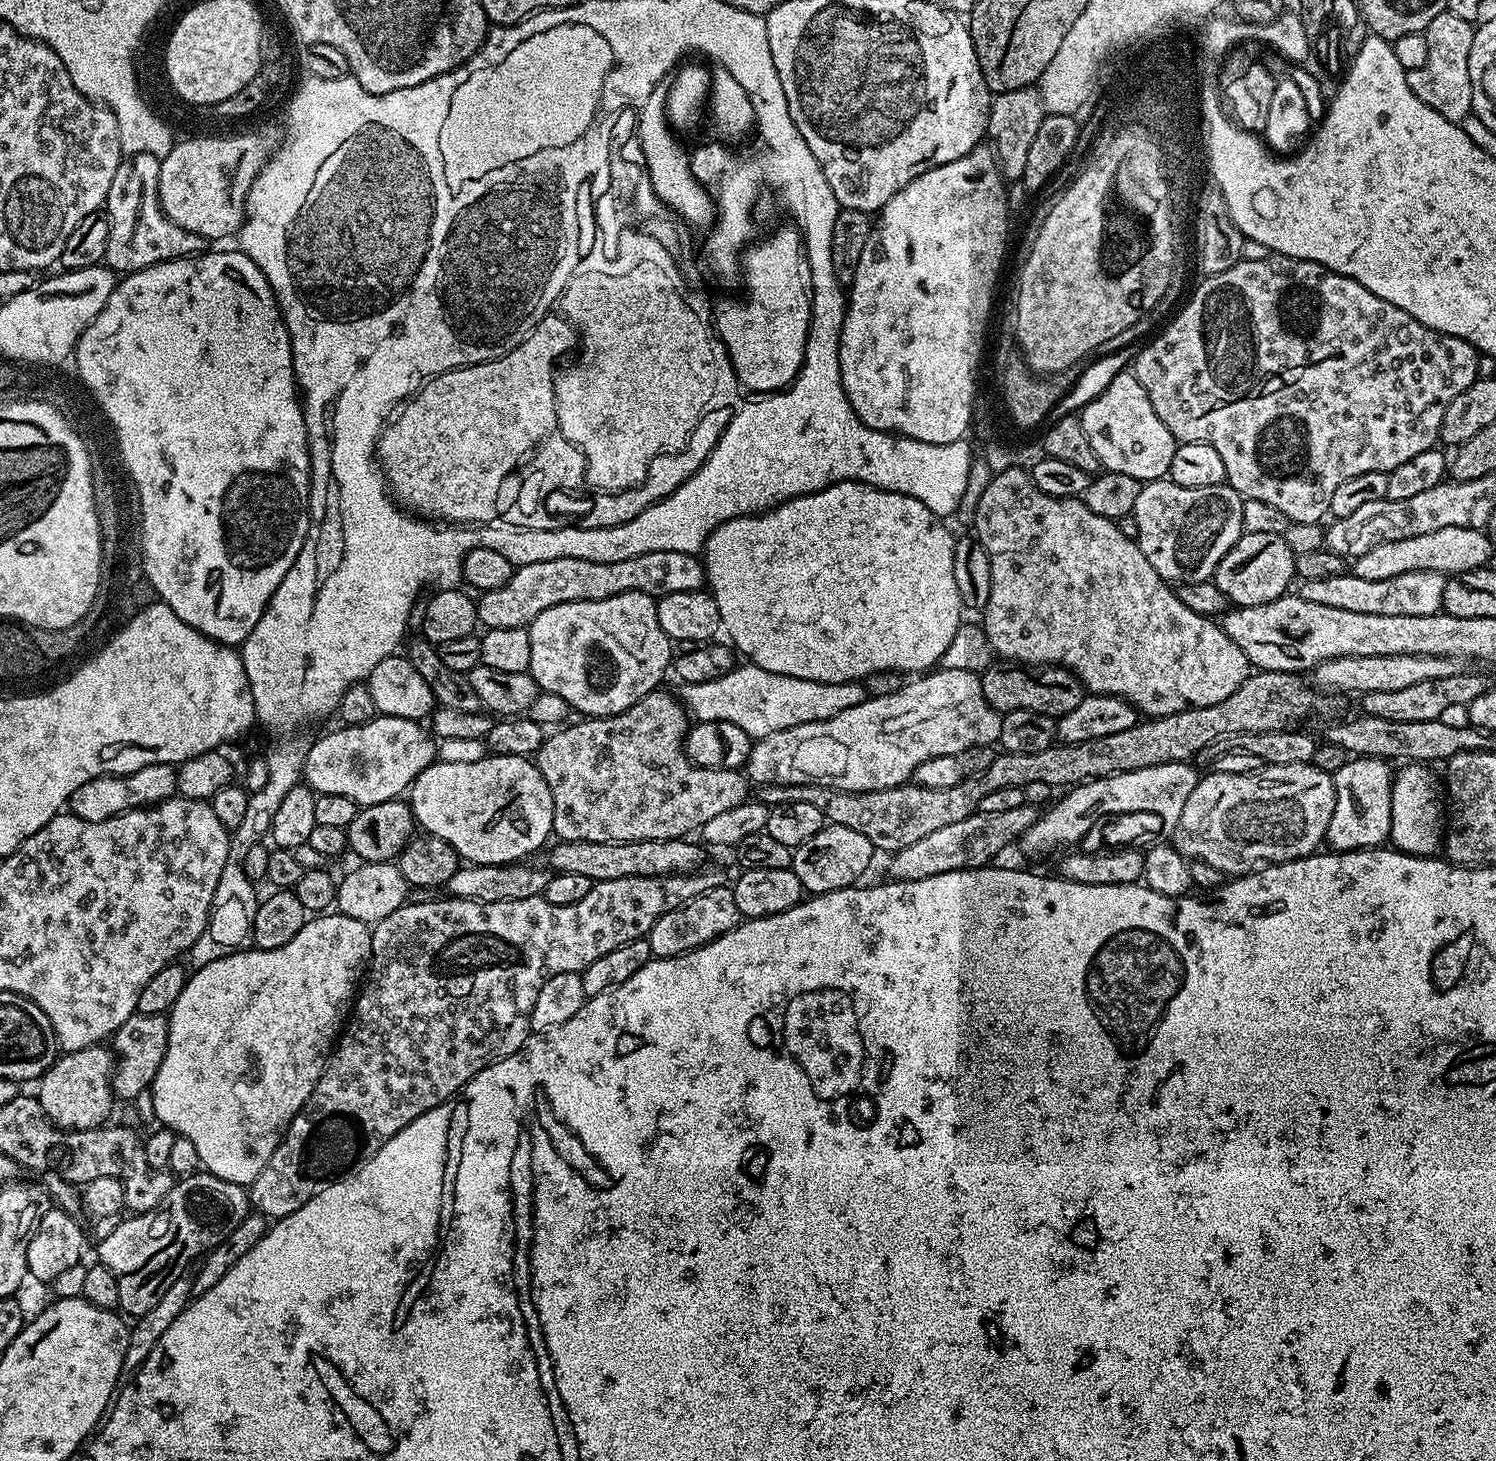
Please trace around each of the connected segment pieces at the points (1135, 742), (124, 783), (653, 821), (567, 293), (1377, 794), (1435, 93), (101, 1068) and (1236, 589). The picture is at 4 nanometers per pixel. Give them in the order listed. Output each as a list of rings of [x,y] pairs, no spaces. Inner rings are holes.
[[[1263,670],[1253,671],[1230,694],[1230,698],[1222,698],[1214,706],[1205,708],[1191,708],[1178,714],[1169,716],[1158,716],[1155,718],[1144,718],[1130,730],[1121,730],[1118,734],[1110,734],[1106,738],[1093,738],[1091,742],[1078,742],[1077,744],[1055,743],[1051,748],[1038,750],[1038,754],[1014,754],[1013,752],[1001,751],[990,762],[990,770],[986,770],[977,776],[965,776],[958,786],[949,786],[946,790],[926,790],[921,784],[899,784],[890,790],[874,790],[873,792],[839,792],[833,788],[827,788],[821,784],[765,784],[759,789],[758,799],[760,803],[769,806],[785,804],[786,802],[807,802],[810,806],[822,810],[825,821],[838,826],[850,826],[850,830],[858,830],[870,838],[873,849],[880,848],[885,854],[891,854],[898,850],[906,850],[906,846],[919,842],[921,838],[927,838],[932,832],[942,830],[945,826],[951,826],[954,822],[962,822],[962,818],[970,818],[979,809],[982,798],[993,790],[1006,790],[1010,786],[1025,788],[1030,782],[1046,782],[1053,790],[1064,790],[1069,786],[1085,784],[1088,780],[1097,780],[1113,776],[1119,772],[1130,770],[1142,770],[1146,766],[1162,766],[1175,760],[1185,762],[1191,761],[1191,756],[1196,756],[1207,744],[1220,740],[1223,736],[1235,738],[1242,732],[1269,732],[1270,730],[1282,730],[1292,728],[1299,720],[1312,716],[1317,712],[1320,716],[1328,716],[1336,708],[1337,697],[1332,694],[1325,694],[1317,690],[1311,683],[1304,684],[1305,677],[1295,672],[1265,672]]]
[[[151,764],[125,776],[99,776],[85,782],[83,786],[78,786],[78,790],[74,790],[67,807],[71,815],[86,822],[102,822],[123,812],[132,812],[136,808],[147,808],[162,800],[170,800],[175,795],[177,795],[176,768],[170,764]]]
[[[664,690],[651,692],[618,714],[586,718],[581,724],[568,724],[545,739],[536,751],[534,763],[546,786],[550,786],[550,798],[554,802],[552,830],[560,840],[679,840],[695,833],[703,824],[710,822],[710,818],[723,814],[725,810],[734,810],[734,806],[749,799],[750,781],[743,771],[735,768],[710,770],[690,762],[684,753],[690,716],[685,705],[675,695],[672,696],[667,696]]]
[[[622,254],[616,260],[596,256],[596,260],[586,261],[580,276],[564,287],[564,295],[558,301],[559,311],[576,329],[580,343],[581,364],[555,373],[554,392],[560,432],[584,456],[584,481],[590,493],[590,507],[582,518],[585,528],[613,528],[630,522],[642,510],[674,494],[714,450],[715,444],[708,440],[711,452],[684,452],[684,440],[688,440],[692,423],[700,421],[700,408],[711,396],[715,365],[698,318],[676,322],[680,314],[690,314],[691,305],[686,300],[670,302],[670,290],[656,288],[656,284],[666,280],[666,276],[654,274],[654,266],[624,264]]]
[[[1370,756],[1350,758],[1342,770],[1332,773],[1334,782],[1334,814],[1330,814],[1330,826],[1326,844],[1333,852],[1357,852],[1359,848],[1381,847],[1392,834],[1392,777],[1394,768],[1387,760],[1373,760]]]
[[[1446,11],[1438,14],[1434,22],[1426,30],[1430,54],[1426,56],[1426,66],[1418,66],[1418,70],[1408,73],[1410,90],[1430,110],[1438,110],[1442,118],[1460,124],[1467,116],[1473,115],[1472,83],[1470,82],[1470,46],[1474,42],[1476,28],[1466,18],[1458,18],[1458,14]]]
[[[91,1044],[88,1048],[64,1052],[57,1055],[56,1060],[44,1071],[38,1081],[38,1099],[42,1110],[60,1128],[67,1128],[73,1132],[90,1130],[109,1123],[108,1115],[112,1112],[114,1097],[112,1095],[112,1065],[114,1053],[111,1047]]]
[[[1245,532],[1226,550],[1222,562],[1218,562],[1214,583],[1222,594],[1226,594],[1229,605],[1245,608],[1262,606],[1285,595],[1297,579],[1297,555],[1287,545],[1286,538],[1278,534],[1250,534]]]

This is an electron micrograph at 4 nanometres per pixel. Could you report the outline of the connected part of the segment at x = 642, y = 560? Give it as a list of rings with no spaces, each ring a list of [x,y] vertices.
[[[654,550],[650,554],[638,554],[638,558],[625,558],[622,562],[586,562],[586,558],[554,558],[554,562],[530,562],[530,566],[516,568],[506,586],[483,593],[476,600],[476,619],[485,629],[514,630],[527,628],[534,622],[534,618],[538,618],[538,614],[542,614],[542,610],[550,610],[550,606],[566,602],[598,602],[627,592],[645,592],[648,596],[659,598],[666,594],[698,592],[705,584],[703,563],[691,552]]]

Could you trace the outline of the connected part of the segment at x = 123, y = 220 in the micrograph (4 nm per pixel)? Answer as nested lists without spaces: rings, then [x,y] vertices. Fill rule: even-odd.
[[[149,152],[137,156],[125,155],[118,170],[114,170],[114,182],[110,182],[106,201],[110,238],[106,238],[106,254],[103,258],[103,263],[111,268],[113,273],[137,272],[155,264],[198,256],[209,251],[210,242],[205,236],[182,230],[182,226],[178,226],[164,213],[155,191],[148,190],[140,200],[140,184],[154,186],[158,182],[160,162],[161,157]]]

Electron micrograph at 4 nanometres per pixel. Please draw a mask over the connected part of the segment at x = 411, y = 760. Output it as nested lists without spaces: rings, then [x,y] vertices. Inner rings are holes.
[[[377,714],[362,726],[337,729],[316,741],[304,759],[303,779],[317,794],[342,794],[354,798],[358,806],[395,800],[437,759],[437,741],[423,723],[414,720]]]

